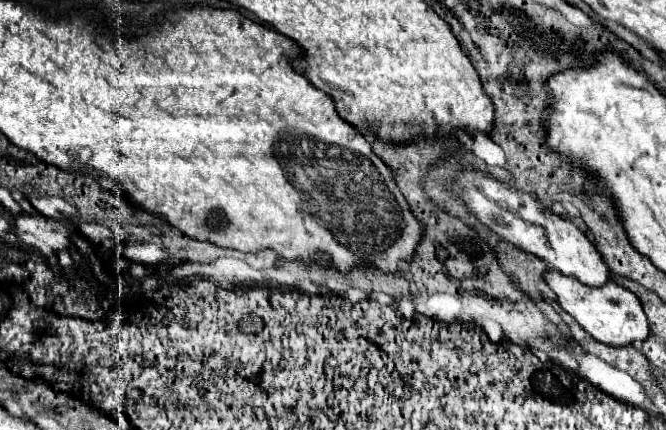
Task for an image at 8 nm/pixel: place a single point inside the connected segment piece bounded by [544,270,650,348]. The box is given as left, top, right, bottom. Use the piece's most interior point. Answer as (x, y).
(613, 315)

